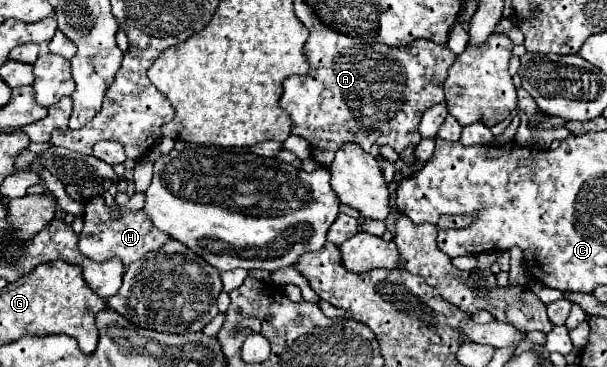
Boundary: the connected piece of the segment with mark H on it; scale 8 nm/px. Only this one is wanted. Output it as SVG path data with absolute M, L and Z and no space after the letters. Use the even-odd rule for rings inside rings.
M93 195L85 201L85 215L83 215L83 231L79 235L79 251L95 261L107 261L111 257L119 257L123 265L135 263L143 259L147 253L157 251L159 245L167 243L167 233L155 229L151 219L139 211L121 211L117 207L109 207L101 195ZM119 211L121 217L115 219L111 213Z

